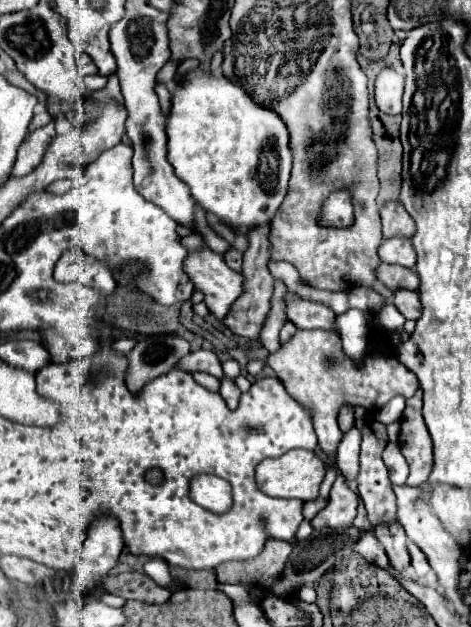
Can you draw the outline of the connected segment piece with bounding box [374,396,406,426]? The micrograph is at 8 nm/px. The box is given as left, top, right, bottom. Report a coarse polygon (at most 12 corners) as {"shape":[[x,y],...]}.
{"shape":[[402,396],[392,398],[384,404],[374,420],[392,424],[400,420],[404,410]]}

